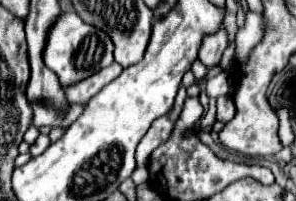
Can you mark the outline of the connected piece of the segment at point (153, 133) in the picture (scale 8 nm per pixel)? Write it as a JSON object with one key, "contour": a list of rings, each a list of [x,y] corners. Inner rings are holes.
{"contour":[[[181,87],[179,93],[177,93],[177,97],[175,97],[173,109],[171,109],[165,117],[157,119],[157,121],[149,127],[147,133],[143,135],[136,149],[136,166],[145,165],[147,157],[149,157],[159,145],[163,144],[163,141],[167,141],[167,137],[169,137],[169,133],[171,133],[171,129],[173,129],[173,125],[175,125],[179,113],[181,113],[181,109],[183,109],[185,97],[187,97],[185,87]]]}

